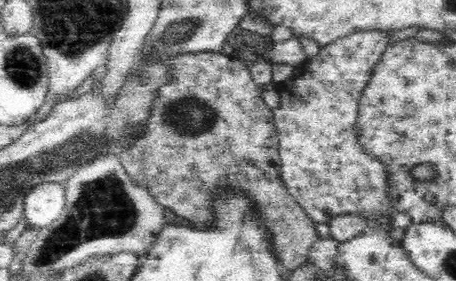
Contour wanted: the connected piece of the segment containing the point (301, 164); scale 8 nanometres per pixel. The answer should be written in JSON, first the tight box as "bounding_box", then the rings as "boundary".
{"bounding_box":[271,31,393,224],"boundary":[[[363,31],[334,40],[321,47],[317,56],[311,60],[293,67],[292,76],[285,82],[271,87],[279,95],[278,106],[272,109],[272,113],[279,134],[278,151],[282,166],[280,175],[290,195],[316,223],[328,224],[341,214],[361,215],[367,220],[379,220],[383,217],[389,219],[393,216],[386,168],[373,155],[366,154],[355,135],[360,96],[373,69],[389,47],[389,35],[379,31]]]}

